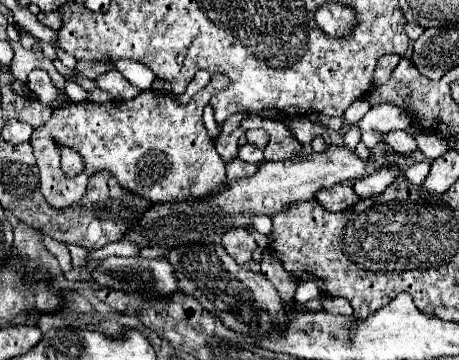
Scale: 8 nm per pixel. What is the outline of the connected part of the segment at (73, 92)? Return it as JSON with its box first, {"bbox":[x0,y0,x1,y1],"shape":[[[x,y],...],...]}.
{"bbox":[66,78,88,102],"shape":[[[66,78],[66,94],[72,102],[86,102],[88,100],[88,92],[84,88],[80,88],[78,84],[70,82],[68,78]]]}

